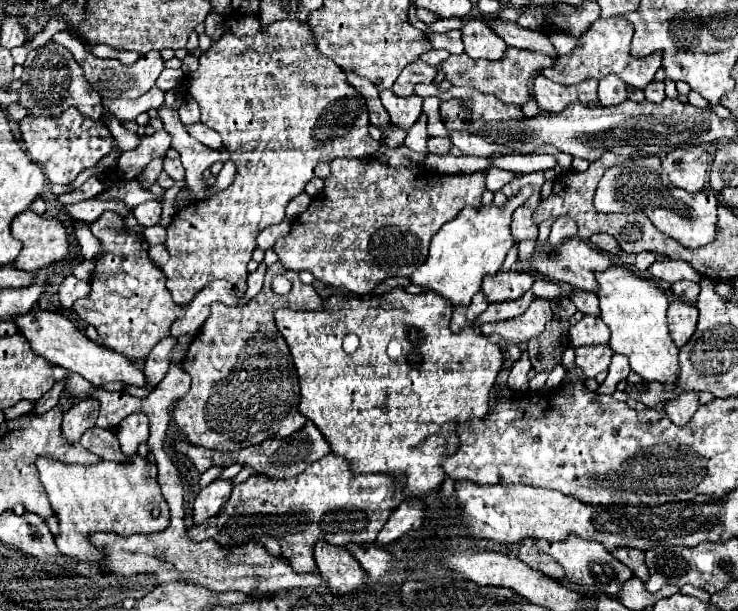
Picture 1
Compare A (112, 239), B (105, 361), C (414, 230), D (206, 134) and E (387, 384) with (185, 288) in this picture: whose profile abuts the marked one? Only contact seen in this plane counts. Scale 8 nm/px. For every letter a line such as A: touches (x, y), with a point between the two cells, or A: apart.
A: touches (169, 288)
B: apart
C: touches (345, 157)
D: touches (214, 130)
E: apart

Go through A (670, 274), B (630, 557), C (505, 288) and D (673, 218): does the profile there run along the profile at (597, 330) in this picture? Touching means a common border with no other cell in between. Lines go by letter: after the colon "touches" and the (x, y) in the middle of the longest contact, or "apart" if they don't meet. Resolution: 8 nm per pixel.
A: apart
B: apart
C: apart
D: apart

